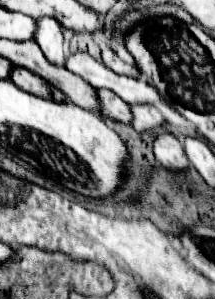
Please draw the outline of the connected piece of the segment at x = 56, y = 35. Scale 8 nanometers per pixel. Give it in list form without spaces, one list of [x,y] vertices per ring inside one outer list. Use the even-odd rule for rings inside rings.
[[[51,17],[37,19],[37,35],[35,35],[37,45],[41,47],[43,55],[49,59],[49,63],[61,67],[67,59],[67,49],[63,47],[63,33],[59,23]]]

